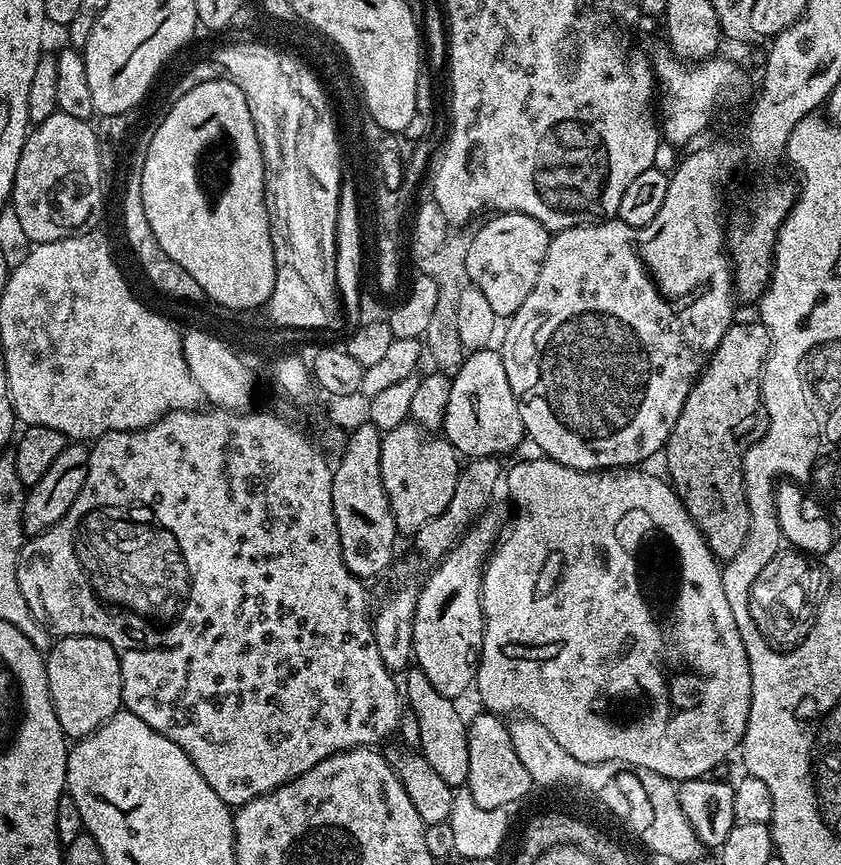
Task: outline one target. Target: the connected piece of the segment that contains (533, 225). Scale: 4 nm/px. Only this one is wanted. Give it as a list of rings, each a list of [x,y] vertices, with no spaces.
[[[502,212],[491,217],[477,232],[471,233],[466,252],[465,274],[471,287],[482,290],[497,318],[510,318],[526,302],[526,294],[534,290],[550,233],[534,218],[521,212]]]

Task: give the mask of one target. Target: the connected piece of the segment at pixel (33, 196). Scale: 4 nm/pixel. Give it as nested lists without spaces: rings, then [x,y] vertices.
[[[58,110],[50,114],[46,122],[35,125],[24,141],[10,205],[17,211],[26,238],[33,245],[58,242],[62,238],[91,232],[99,225],[96,223],[104,212],[104,192],[100,189],[100,140],[92,126],[87,120],[70,118],[70,114]]]

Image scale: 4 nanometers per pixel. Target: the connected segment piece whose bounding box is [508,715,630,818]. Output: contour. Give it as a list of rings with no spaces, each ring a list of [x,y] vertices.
[[[526,715],[516,718],[508,724],[508,733],[517,751],[522,766],[530,774],[533,783],[537,786],[560,786],[562,788],[576,788],[602,802],[618,818],[628,812],[630,806],[626,794],[616,776],[617,768],[611,763],[588,764],[574,758],[568,750],[559,745],[558,740],[536,720]]]

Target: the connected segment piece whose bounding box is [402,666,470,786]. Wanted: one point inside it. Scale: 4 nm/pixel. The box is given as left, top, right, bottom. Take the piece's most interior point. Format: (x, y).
(443, 733)

